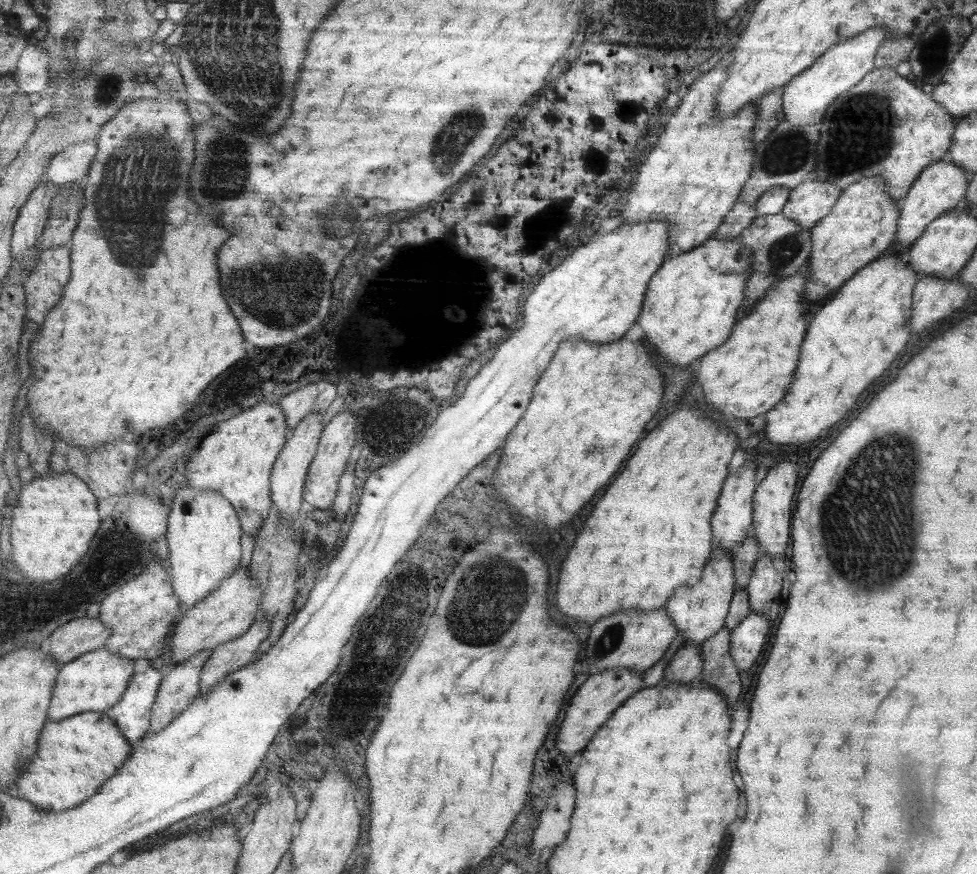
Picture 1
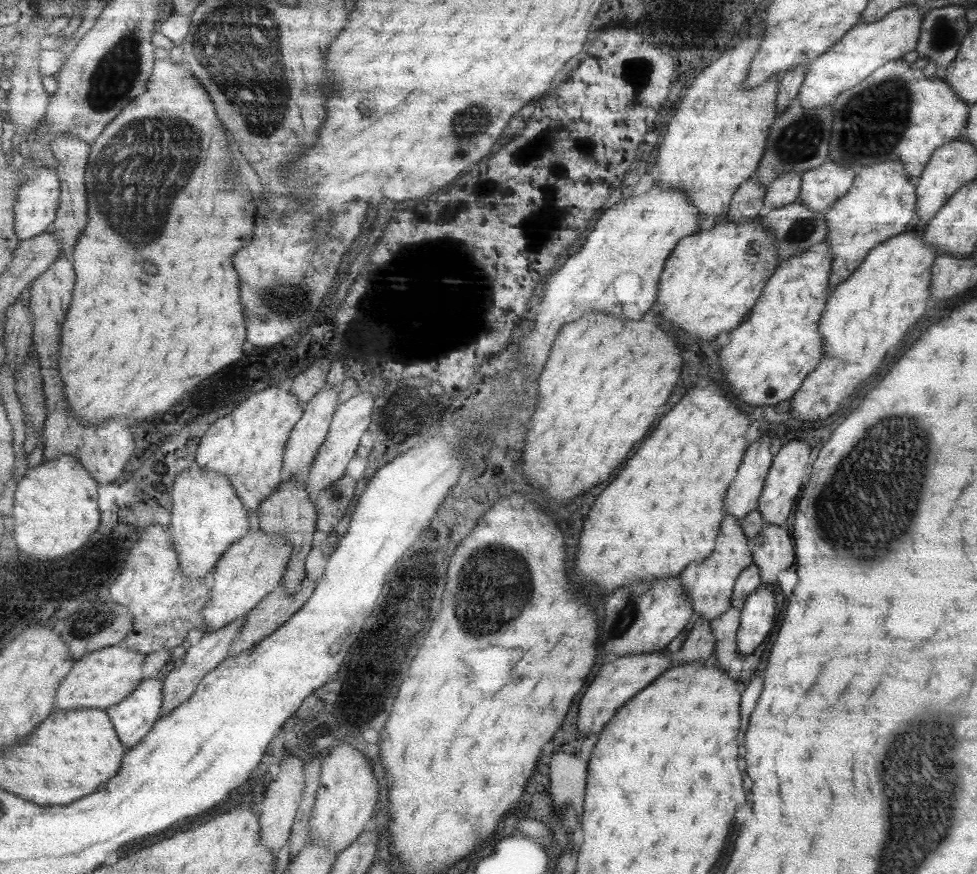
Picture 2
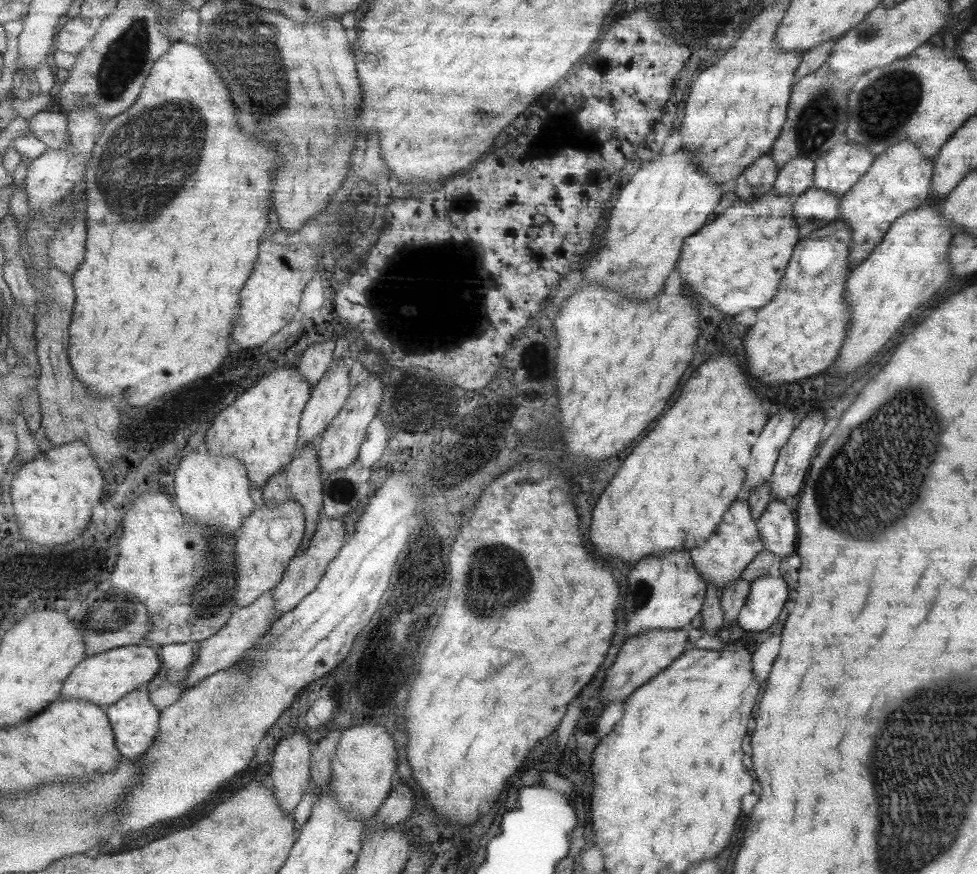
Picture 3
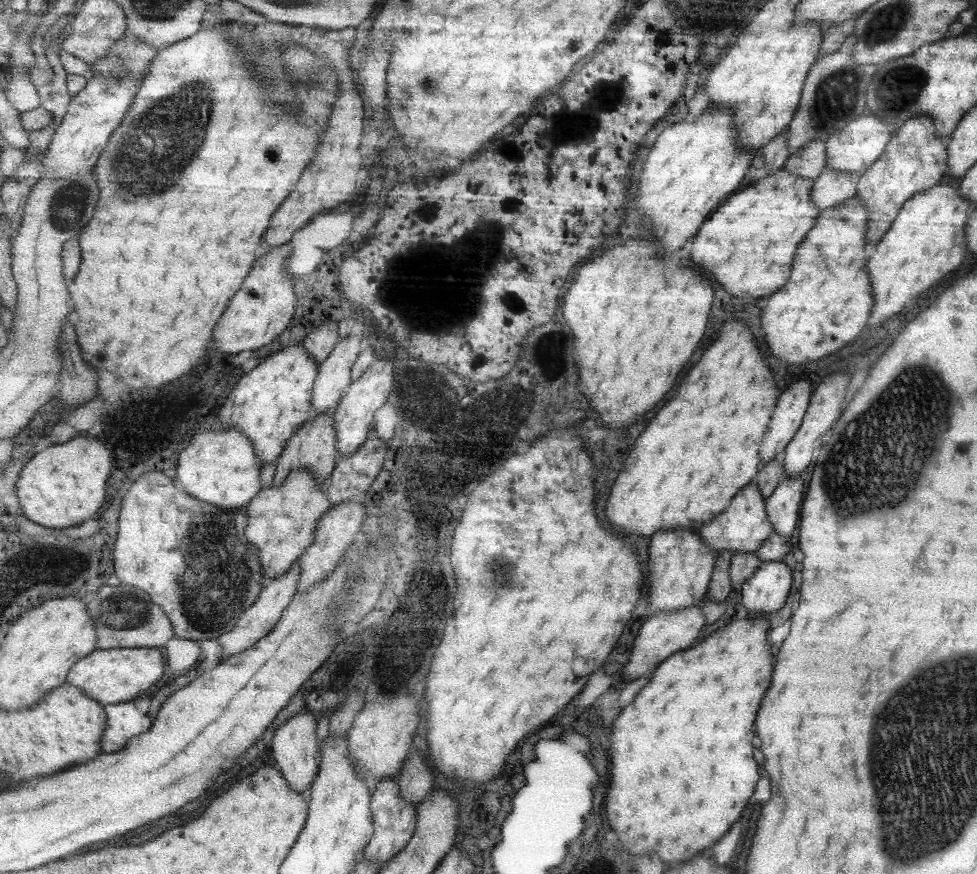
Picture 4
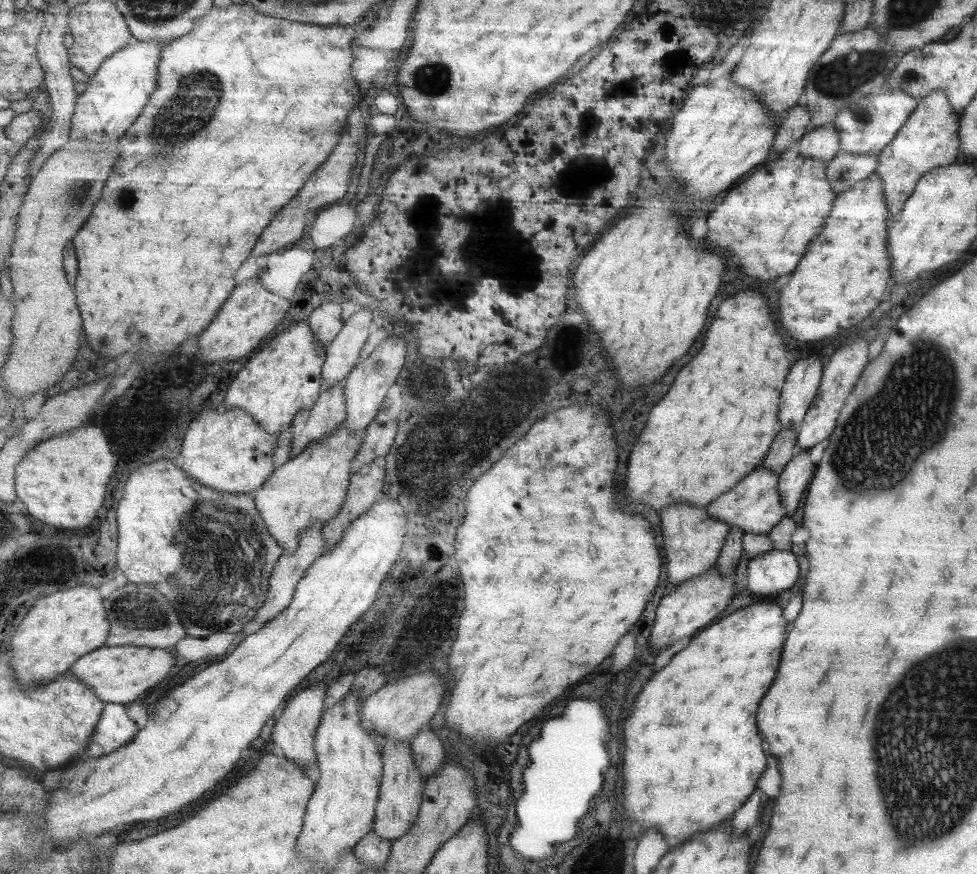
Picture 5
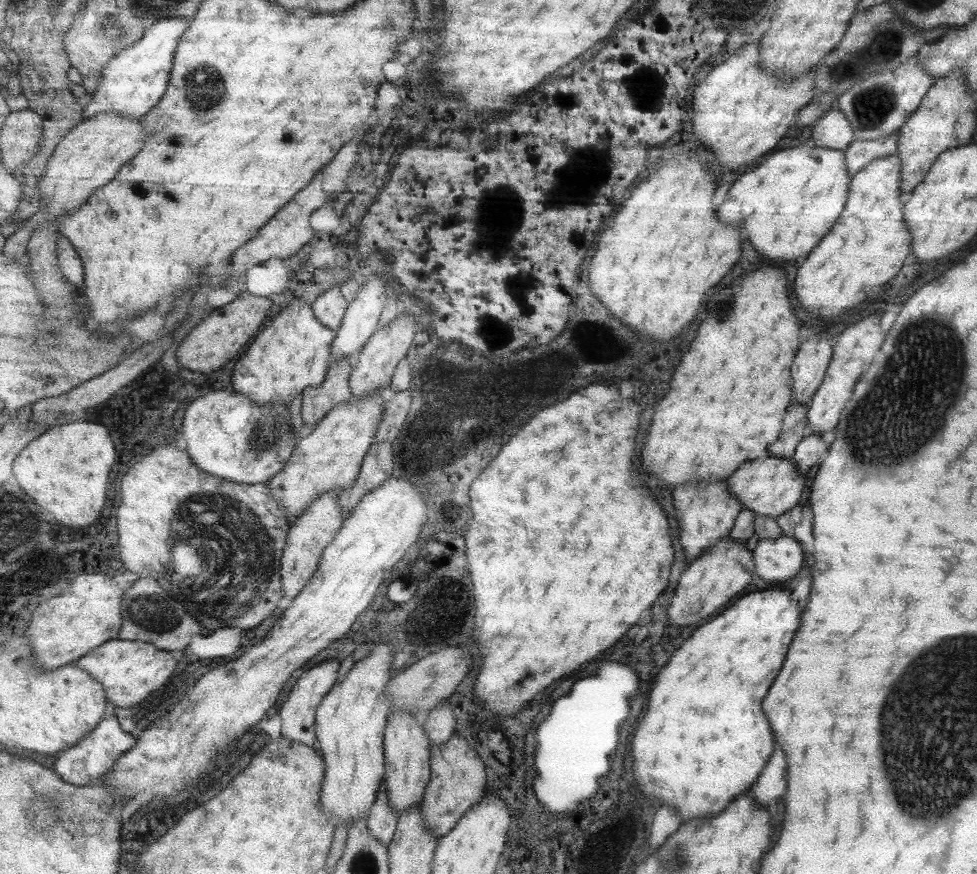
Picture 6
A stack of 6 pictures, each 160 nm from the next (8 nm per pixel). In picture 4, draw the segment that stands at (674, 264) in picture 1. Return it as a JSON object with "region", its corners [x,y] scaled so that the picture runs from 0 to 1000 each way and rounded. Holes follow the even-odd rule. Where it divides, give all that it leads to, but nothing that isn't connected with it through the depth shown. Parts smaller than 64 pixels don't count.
{"region":[[[799,192],[790,200],[771,207],[726,247],[709,275],[707,297],[726,311],[742,334],[760,346],[795,334],[808,316],[816,279],[834,256],[838,245],[831,230],[831,207]]]}

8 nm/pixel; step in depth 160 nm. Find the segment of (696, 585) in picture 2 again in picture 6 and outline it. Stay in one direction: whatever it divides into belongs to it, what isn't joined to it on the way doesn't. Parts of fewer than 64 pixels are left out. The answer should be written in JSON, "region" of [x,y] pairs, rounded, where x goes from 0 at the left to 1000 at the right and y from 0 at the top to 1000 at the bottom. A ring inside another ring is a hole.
{"region":[[[786,521],[783,524],[763,527],[742,548],[745,564],[754,570],[759,582],[770,584],[772,590],[779,589],[793,594],[818,574],[818,565],[822,558],[820,547],[822,546],[810,525],[791,524]]]}

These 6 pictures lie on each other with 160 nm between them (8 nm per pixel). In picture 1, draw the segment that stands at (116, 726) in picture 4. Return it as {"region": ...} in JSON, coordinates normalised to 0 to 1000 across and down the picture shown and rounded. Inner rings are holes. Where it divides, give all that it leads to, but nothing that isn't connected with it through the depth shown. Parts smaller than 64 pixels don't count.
{"region":[[[156,763],[144,770],[139,769],[124,803],[108,815],[132,849],[140,849],[153,840],[167,778],[168,772]]]}

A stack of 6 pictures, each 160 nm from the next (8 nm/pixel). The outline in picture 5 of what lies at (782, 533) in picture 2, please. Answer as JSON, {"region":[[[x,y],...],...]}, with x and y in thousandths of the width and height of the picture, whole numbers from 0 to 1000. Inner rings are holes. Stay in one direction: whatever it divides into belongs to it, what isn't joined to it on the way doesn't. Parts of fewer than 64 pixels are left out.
{"region":[[[828,516],[812,522],[796,542],[797,568],[802,579],[803,592],[812,588],[816,574],[824,563],[824,556],[832,542],[832,531]]]}

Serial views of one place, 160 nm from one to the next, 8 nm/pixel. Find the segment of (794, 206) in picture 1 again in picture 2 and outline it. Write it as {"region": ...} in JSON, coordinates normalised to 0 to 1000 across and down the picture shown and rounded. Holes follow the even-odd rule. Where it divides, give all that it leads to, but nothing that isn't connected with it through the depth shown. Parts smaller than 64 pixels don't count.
{"region":[[[849,183],[834,193],[819,198],[820,213],[815,232],[839,244],[846,233],[853,233],[875,209],[876,197]]]}

